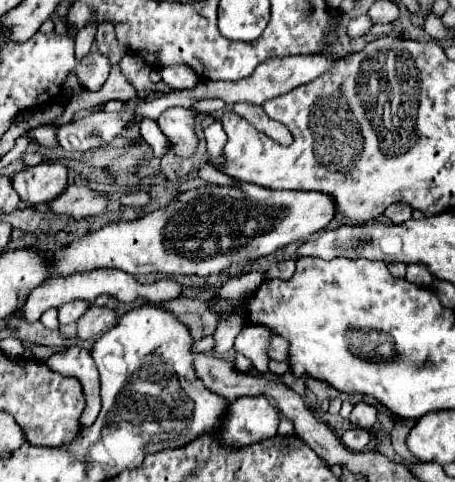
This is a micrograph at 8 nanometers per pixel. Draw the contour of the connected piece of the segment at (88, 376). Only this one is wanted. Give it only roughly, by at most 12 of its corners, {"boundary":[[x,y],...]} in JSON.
{"boundary":[[76,345],[46,364],[82,383],[86,407],[79,422],[91,426],[100,411],[100,373],[92,355]]}

